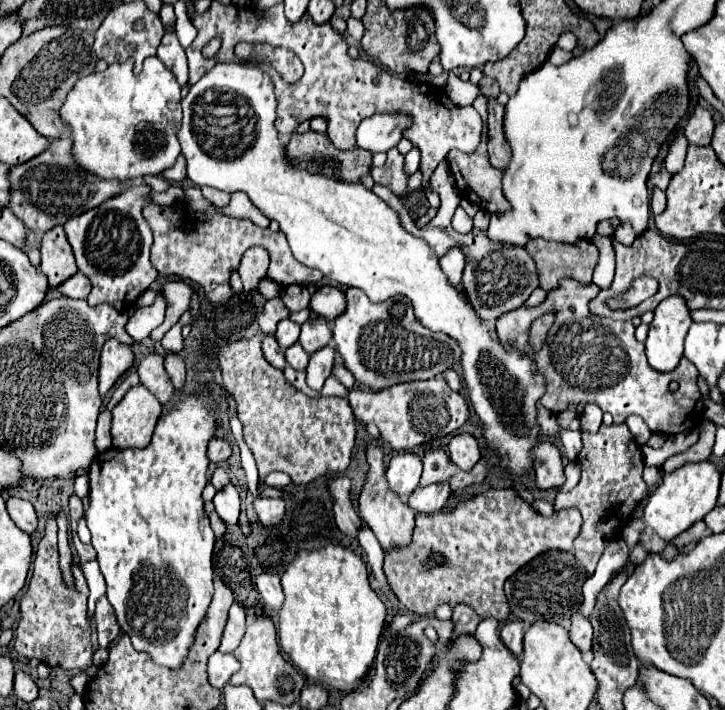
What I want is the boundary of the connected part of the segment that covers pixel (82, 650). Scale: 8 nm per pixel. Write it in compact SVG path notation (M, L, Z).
M51 516L47 532L39 542L37 556L33 562L33 578L29 590L21 598L21 620L15 630L13 648L25 658L37 658L51 668L75 670L91 664L93 648L89 642L89 620L87 620L87 596L89 586L81 568L73 568L77 590L69 590L63 584L57 554L57 522Z

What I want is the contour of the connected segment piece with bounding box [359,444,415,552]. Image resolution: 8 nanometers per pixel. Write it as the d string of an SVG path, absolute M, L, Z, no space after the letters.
M379 444L367 446L367 460L369 460L369 474L367 474L367 482L365 488L359 496L359 516L367 522L367 526L373 530L373 534L377 536L379 544L383 546L385 552L395 550L399 546L409 546L411 544L411 532L413 532L413 524L415 524L415 512L411 508L407 508L407 502L403 502L393 490L389 490L387 480L383 478L385 474L385 466L383 466L383 450Z

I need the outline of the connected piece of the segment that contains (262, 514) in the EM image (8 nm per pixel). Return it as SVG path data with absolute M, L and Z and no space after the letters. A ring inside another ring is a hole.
M255 496L255 512L257 518L263 526L275 526L283 520L285 514L285 502L283 498L265 498L265 496Z

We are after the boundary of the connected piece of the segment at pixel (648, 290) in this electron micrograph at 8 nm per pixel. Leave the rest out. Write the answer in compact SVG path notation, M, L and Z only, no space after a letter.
M643 276L643 278L637 278L631 284L631 288L629 288L629 292L625 296L609 300L609 306L611 308L629 308L629 306L635 306L635 304L643 302L645 298L653 296L653 292L657 292L657 280Z

